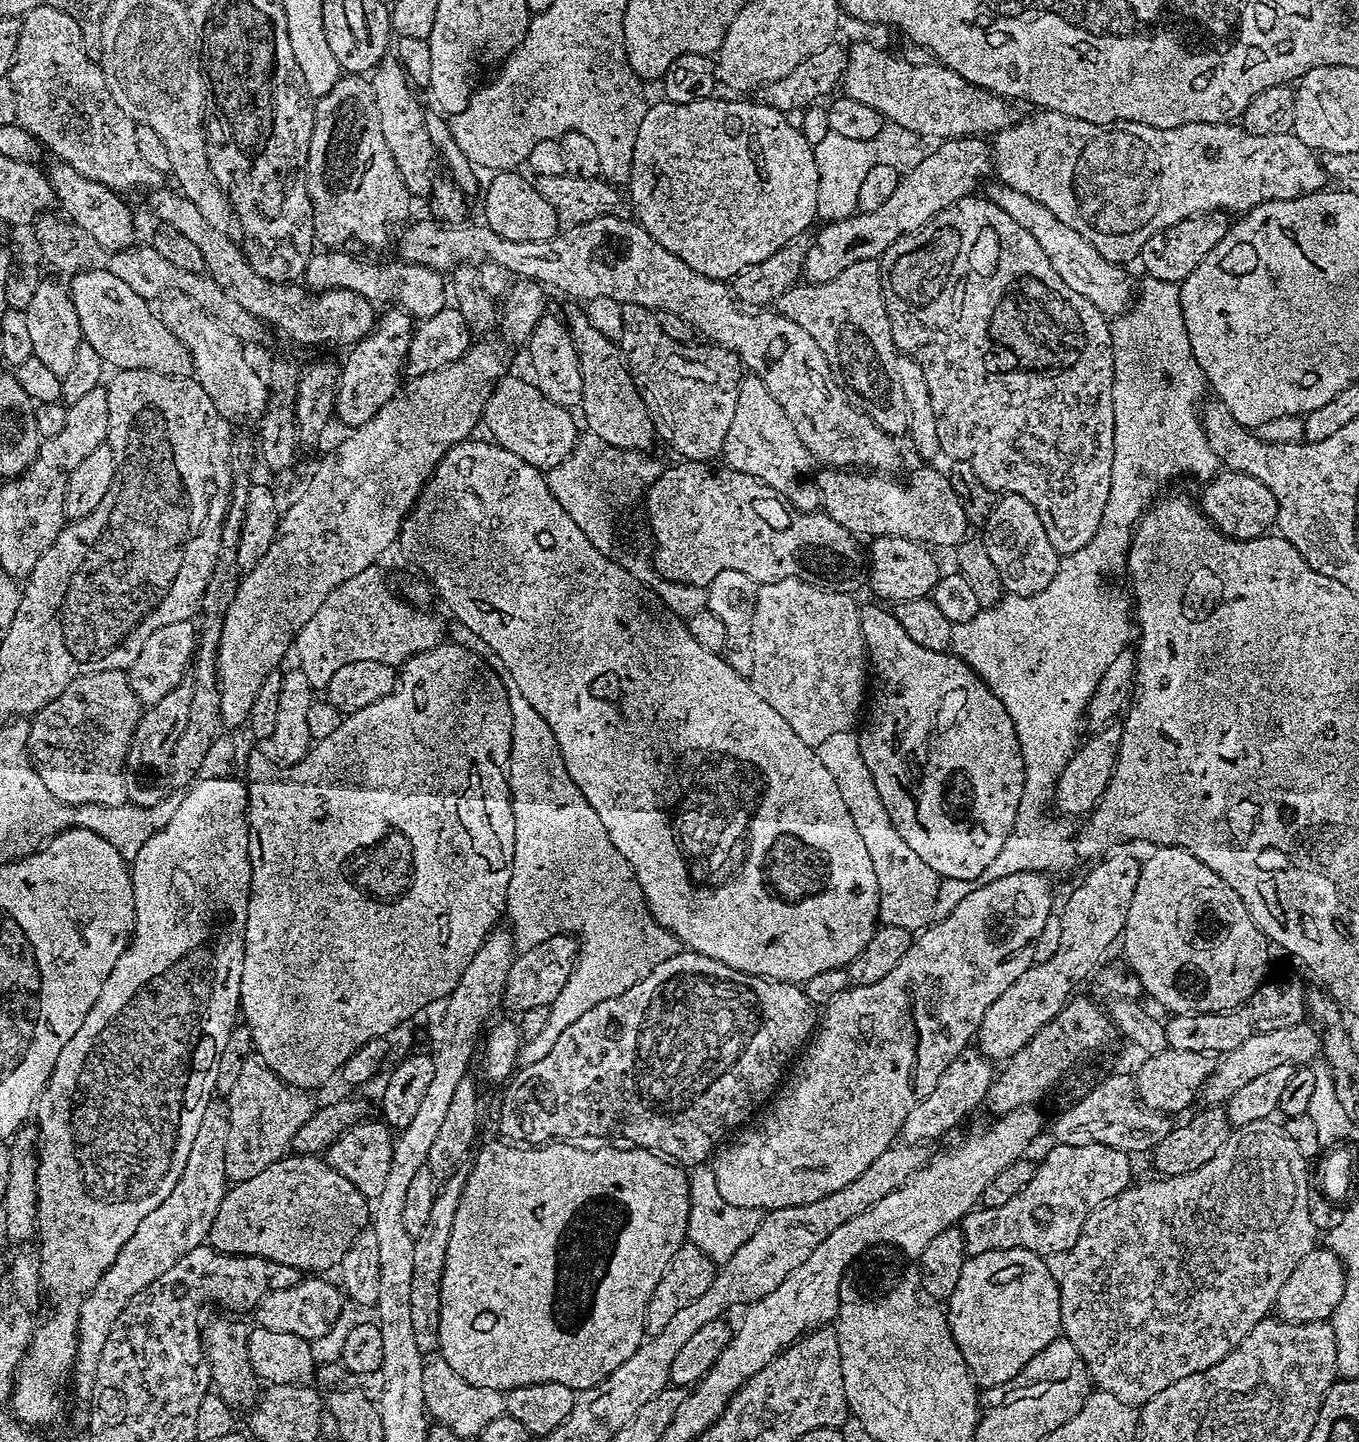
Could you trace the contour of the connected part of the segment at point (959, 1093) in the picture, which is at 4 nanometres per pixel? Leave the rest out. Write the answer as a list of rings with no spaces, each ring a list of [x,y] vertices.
[[[969,1046],[964,1051],[959,1052],[946,1066],[942,1078],[938,1078],[938,1086],[910,1114],[906,1114],[906,1122],[902,1122],[899,1139],[908,1146],[924,1146],[927,1140],[936,1140],[939,1136],[947,1134],[951,1128],[956,1128],[964,1119],[968,1112],[972,1112],[980,1103],[985,1103],[991,1086],[994,1082],[994,1068],[987,1057],[984,1057],[975,1047]]]

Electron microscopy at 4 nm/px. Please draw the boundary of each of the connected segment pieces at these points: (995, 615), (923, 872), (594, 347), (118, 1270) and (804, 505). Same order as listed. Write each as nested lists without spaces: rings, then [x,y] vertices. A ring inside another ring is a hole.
[[[1148,278],[1145,281],[1140,288],[1140,297],[1136,301],[1133,299],[1127,311],[1115,317],[1110,324],[1114,366],[1114,460],[1110,494],[1106,498],[1106,508],[1102,510],[1098,530],[1094,530],[1094,536],[1090,542],[1086,542],[1086,546],[1061,559],[1054,582],[1050,582],[1046,590],[1033,596],[1001,595],[995,604],[981,607],[978,615],[970,618],[970,622],[957,624],[954,628],[955,655],[965,660],[972,671],[982,678],[982,682],[986,682],[998,702],[1006,706],[1006,714],[1010,714],[1010,722],[1014,722],[1022,754],[1024,797],[1018,806],[1016,825],[1008,836],[1006,846],[1002,846],[1004,872],[1010,875],[1019,872],[1064,872],[1071,866],[1072,860],[1077,859],[1074,828],[1072,832],[1068,825],[1071,823],[1059,815],[1048,816],[1048,804],[1050,808],[1056,795],[1058,778],[1081,743],[1080,723],[1085,723],[1088,703],[1102,674],[1106,674],[1106,666],[1117,663],[1123,657],[1120,655],[1128,639],[1130,644],[1134,636],[1134,608],[1125,585],[1124,588],[1120,585],[1126,580],[1132,536],[1144,513],[1161,495],[1159,492],[1163,484],[1170,483],[1175,476],[1193,476],[1199,482],[1207,482],[1218,472],[1218,454],[1210,450],[1202,419],[1206,381],[1202,366],[1198,366],[1198,358],[1194,358],[1190,350],[1190,334],[1186,334],[1179,287],[1165,280]]]
[[[850,731],[826,738],[826,742],[822,742],[818,749],[822,766],[826,766],[834,782],[838,782],[842,802],[846,802],[846,810],[850,810],[850,818],[854,818],[854,826],[858,826],[858,834],[862,834],[866,850],[874,862],[883,923],[915,933],[933,923],[941,877],[930,870],[930,866],[926,866],[926,862],[922,862],[922,858],[918,858],[910,846],[906,846],[902,834],[898,834],[888,813],[888,806],[884,804],[882,794],[878,792],[878,786],[864,761],[862,740],[856,735],[855,731]]]
[[[583,307],[570,309],[566,323],[580,355],[582,398],[579,407],[584,408],[587,431],[615,448],[648,450],[644,448],[650,447],[652,440],[657,439],[656,427],[652,425],[650,414],[640,400],[628,367],[624,365],[617,341],[606,338],[595,326],[590,326],[590,318]]]
[[[213,1098],[206,1106],[206,1114],[202,1114],[198,1135],[190,1146],[190,1155],[186,1158],[186,1166],[182,1166],[182,1174],[178,1174],[178,1182],[174,1182],[174,1190],[170,1190],[170,1198],[166,1198],[158,1210],[150,1210],[150,1214],[138,1222],[138,1230],[130,1234],[118,1252],[118,1258],[114,1258],[94,1290],[90,1290],[90,1294],[84,1297],[78,1318],[76,1361],[70,1373],[70,1384],[72,1380],[78,1399],[91,1401],[94,1378],[98,1374],[98,1358],[102,1358],[102,1346],[106,1346],[106,1338],[110,1338],[110,1330],[118,1314],[126,1310],[130,1298],[146,1290],[154,1278],[166,1274],[166,1270],[170,1270],[178,1258],[190,1254],[190,1250],[207,1241],[208,1232],[216,1221],[218,1206],[222,1206],[222,1198],[230,1187],[226,1174],[228,1134],[227,1103],[223,1099]]]
[[[748,374],[740,381],[738,406],[734,406],[734,422],[730,422],[730,430],[726,433],[722,460],[729,468],[759,478],[799,512],[815,512],[821,507],[820,487],[815,479],[808,480],[807,476],[812,464],[814,465],[814,458],[808,453],[806,446],[802,446],[802,438],[798,438],[798,430],[794,430],[794,422],[790,422],[790,418],[784,416],[782,406],[778,406],[774,394],[766,390],[760,376]]]

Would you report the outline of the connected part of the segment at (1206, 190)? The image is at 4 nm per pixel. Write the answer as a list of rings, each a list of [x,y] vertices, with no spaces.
[[[1036,110],[1033,113],[1032,120],[1018,121],[1019,119],[1017,119],[1011,126],[1001,129],[1000,132],[991,137],[992,163],[995,175],[1000,175],[997,176],[999,183],[1006,184],[1014,190],[1034,198],[1042,206],[1046,206],[1046,210],[1053,212],[1059,220],[1066,222],[1074,230],[1078,230],[1078,234],[1082,234],[1082,238],[1086,238],[1086,242],[1090,242],[1090,246],[1094,246],[1094,250],[1098,250],[1098,254],[1112,264],[1124,266],[1127,265],[1127,260],[1135,261],[1139,257],[1142,246],[1151,236],[1174,226],[1174,222],[1196,216],[1199,212],[1233,210],[1232,208],[1247,210],[1255,208],[1256,205],[1264,203],[1265,200],[1293,200],[1298,196],[1308,196],[1312,192],[1325,191],[1327,184],[1324,183],[1329,183],[1330,180],[1321,157],[1313,148],[1306,146],[1306,142],[1302,142],[1302,138],[1298,138],[1293,131],[1259,136],[1248,133],[1243,126],[1236,122],[1222,124],[1194,122],[1193,124],[1183,124],[1177,128],[1155,128],[1154,126],[1146,126],[1142,122],[1130,122],[1129,120],[1114,120],[1111,124],[1099,124],[1082,118],[1074,118],[1070,114],[1062,114],[1061,112]]]

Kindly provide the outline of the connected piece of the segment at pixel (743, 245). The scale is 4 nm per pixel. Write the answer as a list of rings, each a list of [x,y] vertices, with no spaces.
[[[709,98],[707,100],[699,100],[698,102],[686,102],[685,104],[675,104],[669,100],[661,99],[660,104],[653,103],[646,110],[646,114],[642,118],[642,126],[638,126],[638,138],[634,138],[634,158],[632,159],[632,169],[628,175],[628,183],[626,185],[626,191],[632,195],[632,208],[635,219],[644,227],[647,232],[655,238],[666,250],[670,250],[670,254],[674,254],[678,258],[682,258],[682,262],[686,262],[686,266],[690,266],[690,270],[694,270],[698,274],[702,274],[706,278],[711,280],[723,280],[725,282],[731,281],[740,272],[748,271],[750,266],[755,264],[761,264],[766,262],[766,258],[770,258],[770,254],[774,254],[778,250],[782,250],[787,244],[799,241],[800,235],[811,226],[812,223],[817,223],[818,217],[816,215],[816,207],[818,206],[818,166],[816,165],[816,159],[812,153],[814,145],[810,142],[806,142],[806,138],[800,133],[799,128],[790,126],[787,122],[785,113],[774,110],[770,106],[761,104],[755,99],[749,98],[736,98],[740,100],[720,100],[721,98]]]

